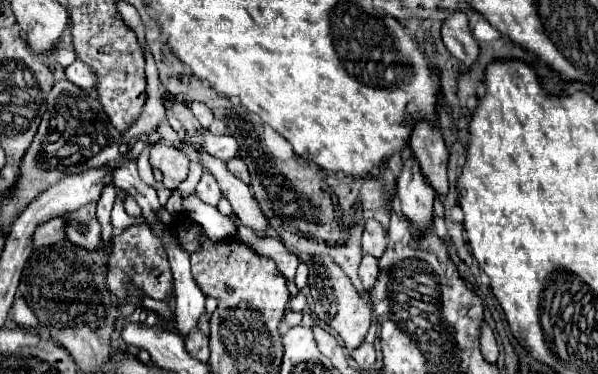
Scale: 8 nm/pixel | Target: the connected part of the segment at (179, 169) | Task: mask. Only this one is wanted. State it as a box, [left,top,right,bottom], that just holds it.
[151,151,187,189]

